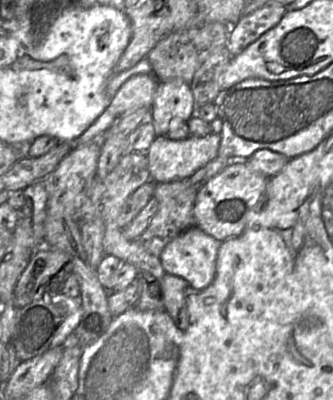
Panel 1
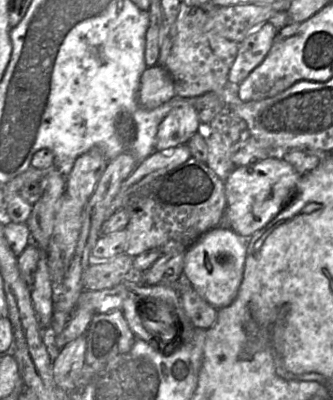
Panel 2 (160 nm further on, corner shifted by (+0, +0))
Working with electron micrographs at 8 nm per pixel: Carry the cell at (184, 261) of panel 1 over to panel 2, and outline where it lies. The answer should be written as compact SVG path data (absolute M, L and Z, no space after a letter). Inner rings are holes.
M224 225L213 227L184 252L183 276L216 309L229 306L237 297L243 279L247 238Z

